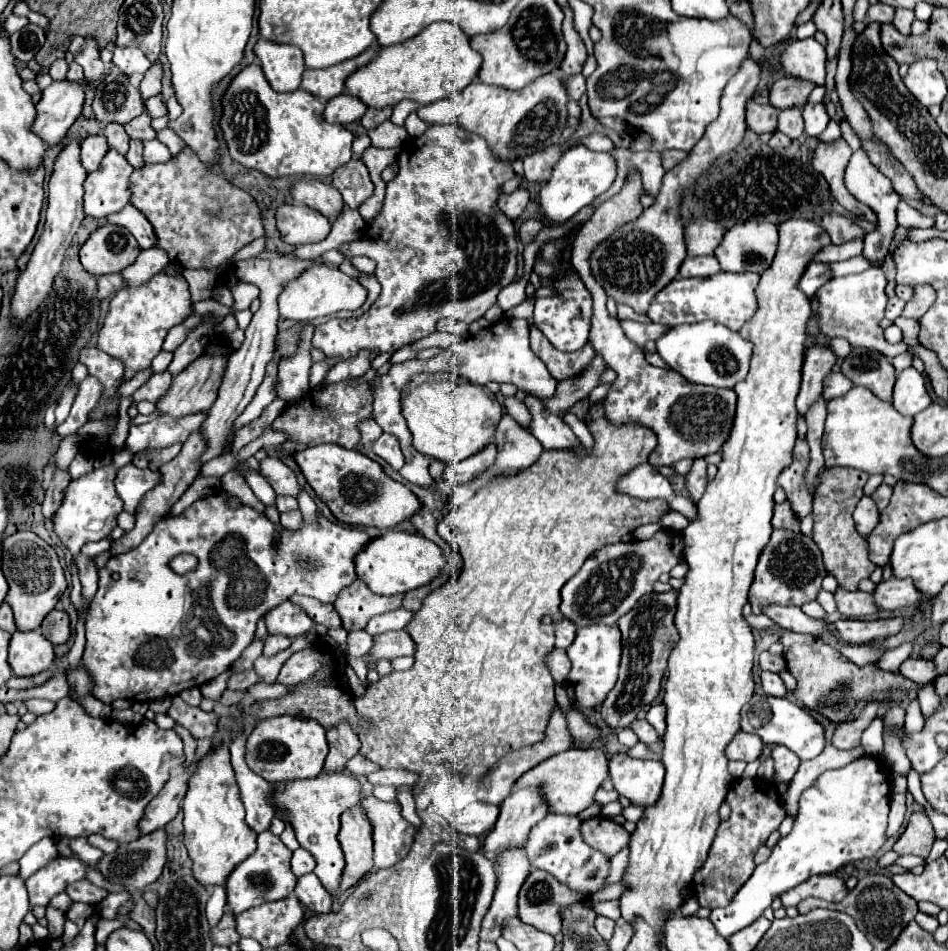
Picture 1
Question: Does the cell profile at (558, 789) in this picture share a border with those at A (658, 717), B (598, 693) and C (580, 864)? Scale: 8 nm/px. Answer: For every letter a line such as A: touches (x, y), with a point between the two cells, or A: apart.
A: apart
B: apart
C: touches (562, 813)

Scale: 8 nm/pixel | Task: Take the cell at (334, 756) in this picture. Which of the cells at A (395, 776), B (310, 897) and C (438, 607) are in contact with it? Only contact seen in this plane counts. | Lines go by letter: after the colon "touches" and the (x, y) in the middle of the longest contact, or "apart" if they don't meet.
A: apart
B: apart
C: touches (359, 741)

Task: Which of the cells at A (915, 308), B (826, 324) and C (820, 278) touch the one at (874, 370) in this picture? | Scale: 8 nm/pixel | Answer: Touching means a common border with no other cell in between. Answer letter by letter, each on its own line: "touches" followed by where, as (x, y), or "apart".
A: apart
B: touches (873, 349)
C: apart

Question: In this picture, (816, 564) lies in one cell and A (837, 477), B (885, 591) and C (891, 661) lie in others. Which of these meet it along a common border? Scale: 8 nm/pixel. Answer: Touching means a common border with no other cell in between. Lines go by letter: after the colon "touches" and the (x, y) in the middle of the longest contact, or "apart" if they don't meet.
A: touches (821, 553)
B: apart
C: apart

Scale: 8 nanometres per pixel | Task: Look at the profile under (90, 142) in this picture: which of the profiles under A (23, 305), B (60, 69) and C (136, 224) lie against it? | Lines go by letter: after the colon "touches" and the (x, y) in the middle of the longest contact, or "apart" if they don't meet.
A: touches (80, 158)
B: apart
C: apart

